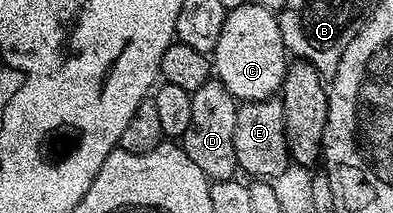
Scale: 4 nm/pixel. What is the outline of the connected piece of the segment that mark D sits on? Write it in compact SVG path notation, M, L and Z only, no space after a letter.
M216 80L203 84L203 88L192 91L191 128L179 139L181 149L203 168L203 172L213 182L227 182L238 173L237 153L235 152L235 120L237 119L238 99L225 85Z

